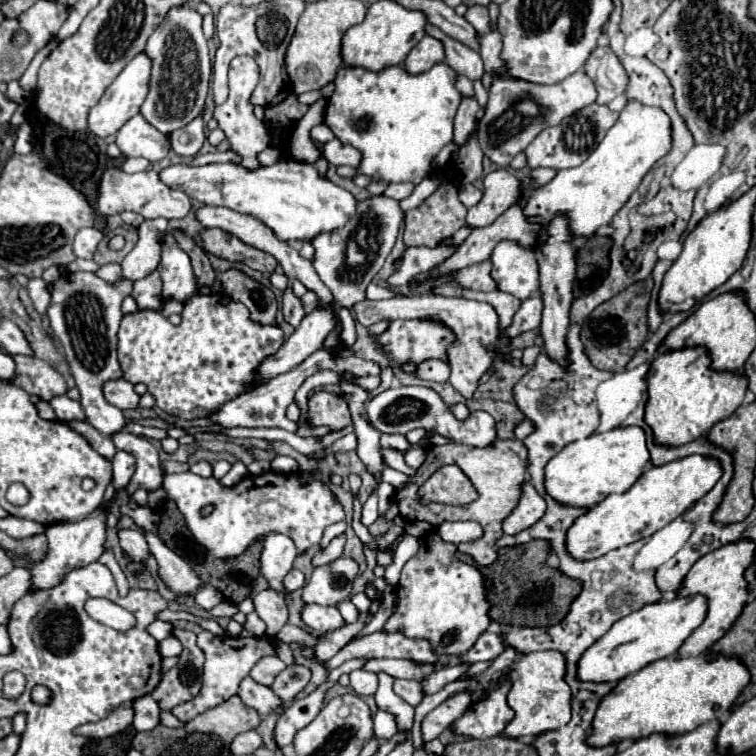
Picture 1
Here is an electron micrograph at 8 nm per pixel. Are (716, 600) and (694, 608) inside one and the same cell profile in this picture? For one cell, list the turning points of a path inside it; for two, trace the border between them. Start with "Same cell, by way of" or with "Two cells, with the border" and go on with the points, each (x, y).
Two cells, with the border (675, 595), (677, 597), (702, 595), (707, 598), (705, 620), (687, 637), (687, 640), (681, 645), (676, 655)

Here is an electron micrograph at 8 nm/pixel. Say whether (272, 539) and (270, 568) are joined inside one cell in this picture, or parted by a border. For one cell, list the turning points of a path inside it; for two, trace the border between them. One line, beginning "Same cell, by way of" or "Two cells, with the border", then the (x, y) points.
Same cell, by way of (274, 554)

